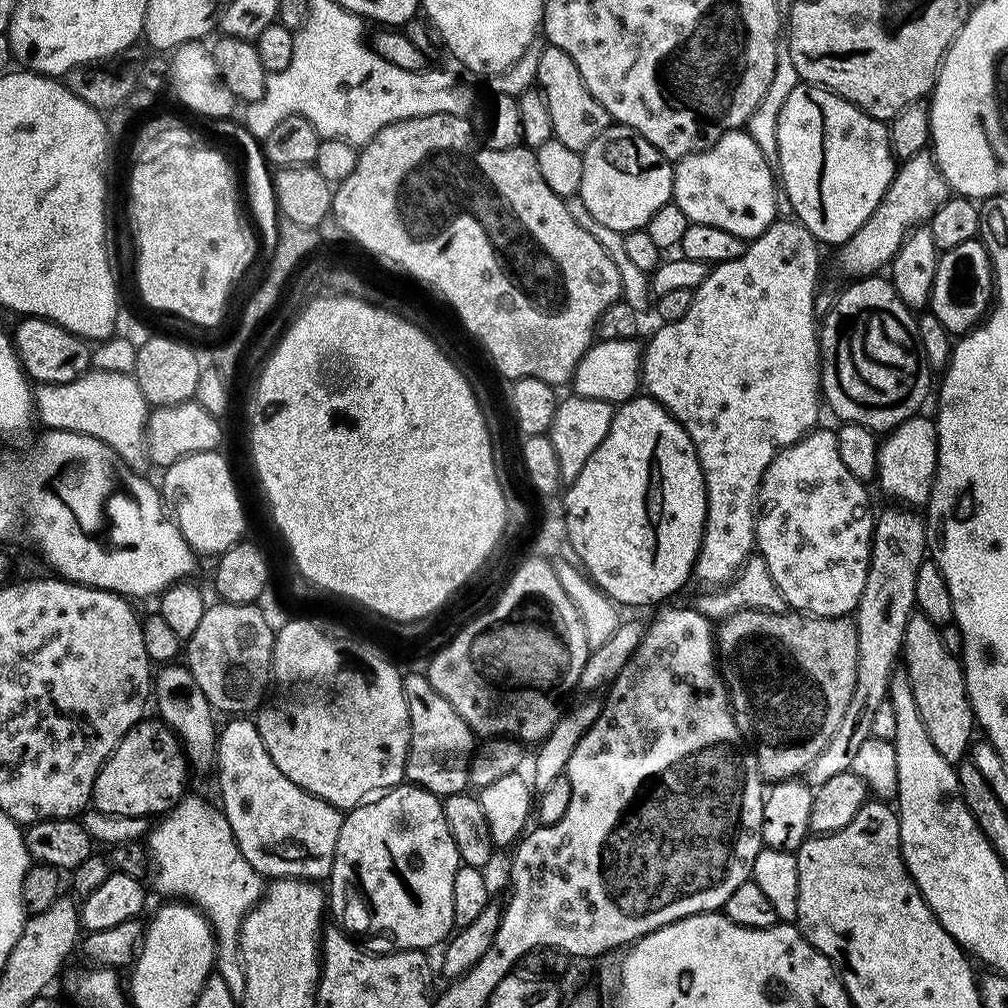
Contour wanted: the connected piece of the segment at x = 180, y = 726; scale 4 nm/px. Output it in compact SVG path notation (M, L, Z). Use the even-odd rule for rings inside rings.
M171 662L159 667L153 677L154 708L157 708L159 719L171 728L189 765L200 772L211 773L216 767L216 742L218 723L214 717L212 704L207 700L204 691L198 685L186 665ZM214 716L214 717L212 717Z

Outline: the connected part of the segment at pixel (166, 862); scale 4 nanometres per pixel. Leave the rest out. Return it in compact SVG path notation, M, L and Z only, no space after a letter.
M187 793L151 827L146 846L152 861L153 888L162 898L181 898L197 907L207 917L216 933L217 975L226 981L237 1002L245 992L244 964L240 957L240 928L244 916L256 907L266 887L260 872L250 866L237 846L233 831L223 811L202 797Z

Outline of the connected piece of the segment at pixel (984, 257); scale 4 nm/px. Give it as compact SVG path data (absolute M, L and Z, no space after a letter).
M971 239L939 253L928 308L946 331L956 332L955 334L971 332L983 321L993 300L992 259L988 257L988 248L984 245L983 239Z

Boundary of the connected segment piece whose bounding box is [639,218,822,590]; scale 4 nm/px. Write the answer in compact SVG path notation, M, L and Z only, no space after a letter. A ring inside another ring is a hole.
M777 219L766 229L761 236L756 237L745 247L740 257L732 261L722 261L708 273L708 277L696 287L692 293L690 310L682 314L669 324L661 323L660 329L648 340L648 345L643 345L642 359L639 364L639 375L642 377L642 388L653 400L659 402L668 409L686 430L686 434L692 439L696 448L696 457L700 468L704 472L704 485L706 486L706 498L708 509L706 510L706 522L704 523L704 537L700 543L700 553L696 559L694 569L695 579L700 579L709 589L719 589L736 579L737 573L753 555L756 546L756 509L760 483L765 470L770 462L781 450L789 448L791 444L807 436L817 427L816 419L822 412L822 393L820 391L820 365L818 363L818 312L816 316L816 279L820 276L820 251L821 245L809 234L804 225L795 219Z

